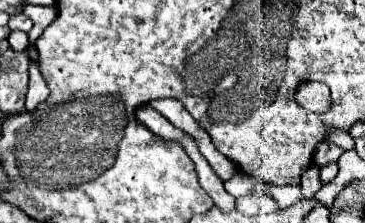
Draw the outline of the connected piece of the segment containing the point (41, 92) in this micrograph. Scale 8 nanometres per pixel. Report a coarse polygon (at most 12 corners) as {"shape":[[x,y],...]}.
{"shape":[[30,60],[26,110],[34,112],[50,96],[40,64]]}

